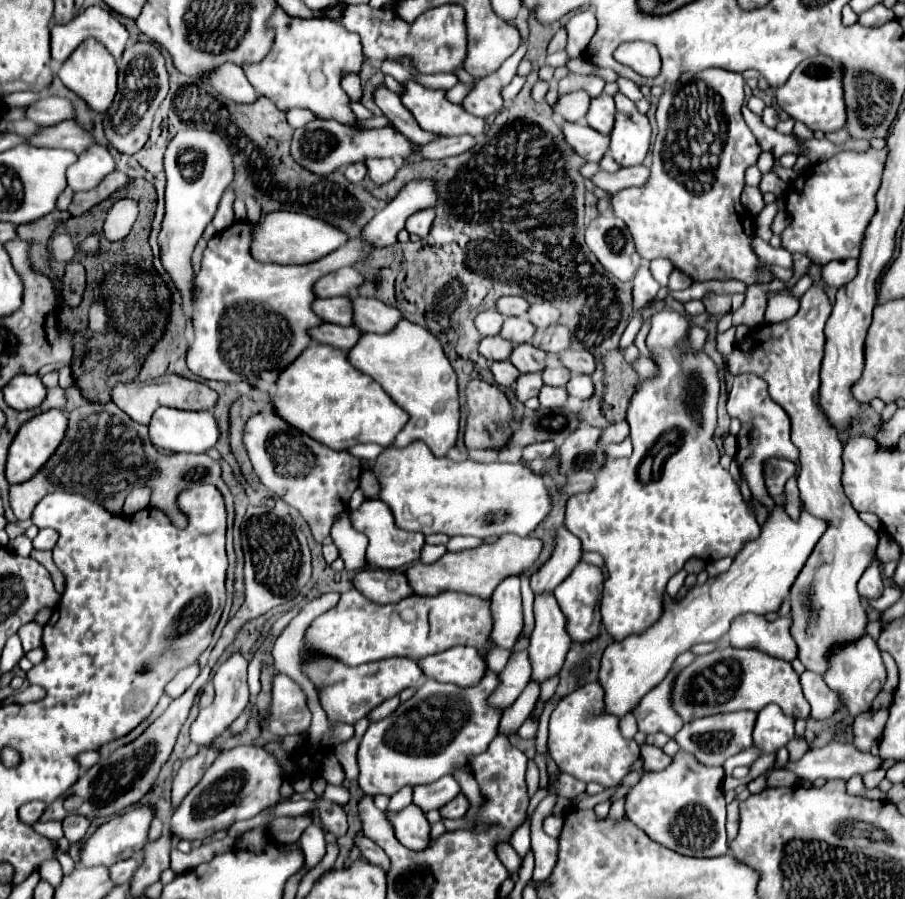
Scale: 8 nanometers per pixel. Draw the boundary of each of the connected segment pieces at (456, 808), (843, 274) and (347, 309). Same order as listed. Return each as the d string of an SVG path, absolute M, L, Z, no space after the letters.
M459 794L459 798L447 802L447 806L443 806L439 812L443 818L463 818L469 812L469 802L463 794Z
M833 260L821 266L821 280L825 286L841 288L857 274L857 260Z
M317 298L313 302L313 312L323 320L339 326L351 326L351 302L349 298Z

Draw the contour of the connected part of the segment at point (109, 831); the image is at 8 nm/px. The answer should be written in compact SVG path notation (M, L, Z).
M133 808L117 818L111 818L109 822L101 824L93 836L89 836L81 850L79 850L79 864L85 868L91 866L113 866L119 860L127 860L131 858L135 852L139 852L143 848L143 844L147 842L147 830L149 824L153 820L153 810L151 808Z

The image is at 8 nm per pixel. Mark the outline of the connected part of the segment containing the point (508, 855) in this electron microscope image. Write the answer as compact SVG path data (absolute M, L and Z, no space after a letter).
M499 844L497 846L497 856L501 860L501 864L507 868L509 876L515 876L521 868L521 856L511 848L511 844Z

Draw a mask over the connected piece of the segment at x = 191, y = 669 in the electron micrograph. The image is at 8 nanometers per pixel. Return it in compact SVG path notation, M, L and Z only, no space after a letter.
M191 664L191 666L179 670L177 676L165 686L165 694L169 694L171 698L179 698L193 684L197 674L199 674L199 664Z

